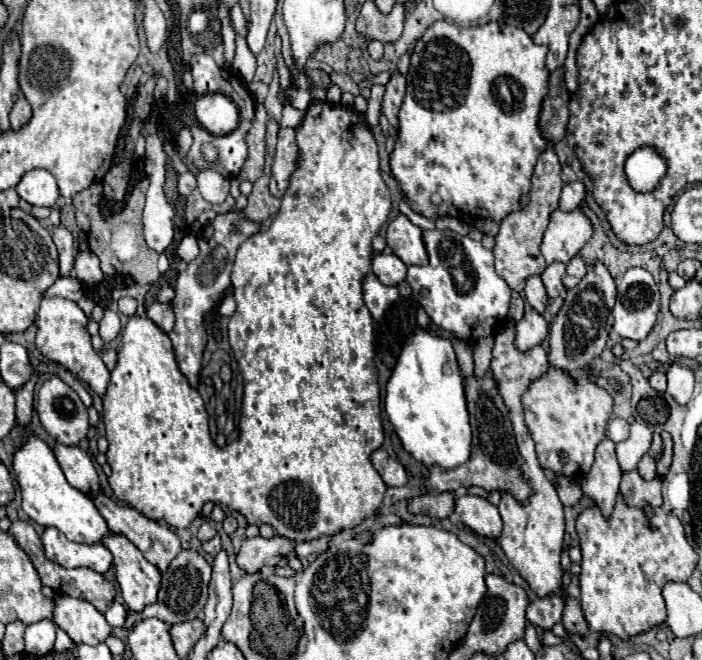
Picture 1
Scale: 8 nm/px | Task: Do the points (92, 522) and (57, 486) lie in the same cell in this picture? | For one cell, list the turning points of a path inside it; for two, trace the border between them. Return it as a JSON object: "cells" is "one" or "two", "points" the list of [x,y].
{"cells":"one","points":[[94,517],[62,499]]}

